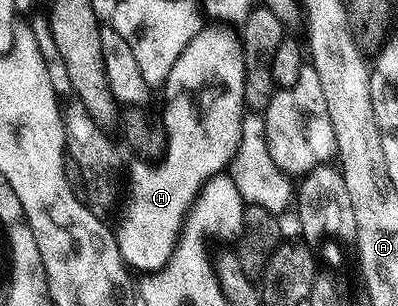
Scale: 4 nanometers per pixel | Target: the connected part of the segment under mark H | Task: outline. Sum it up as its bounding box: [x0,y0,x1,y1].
[115,24,246,275]

